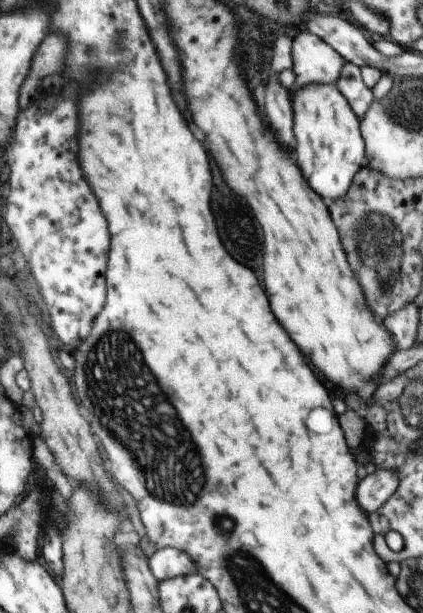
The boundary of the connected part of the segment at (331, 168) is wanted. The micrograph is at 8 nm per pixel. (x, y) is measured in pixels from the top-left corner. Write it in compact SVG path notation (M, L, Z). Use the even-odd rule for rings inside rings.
M310 83L300 87L300 91L292 97L292 123L294 123L294 159L298 169L306 181L306 185L316 193L322 195L326 201L334 201L344 197L349 186L352 185L353 175L366 165L364 157L364 143L358 131L358 117L353 112L344 95L332 83Z

